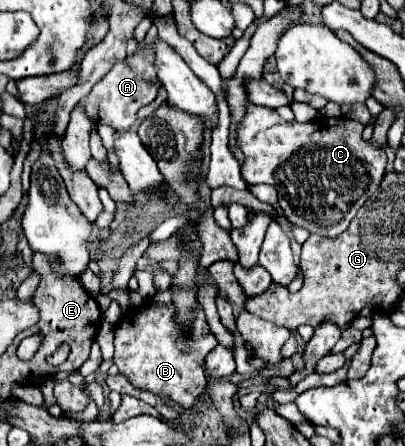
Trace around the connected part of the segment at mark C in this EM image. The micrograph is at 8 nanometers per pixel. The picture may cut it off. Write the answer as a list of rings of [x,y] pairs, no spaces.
[[[248,104],[248,112],[238,126],[238,142],[246,156],[242,176],[250,184],[274,186],[278,192],[278,204],[292,224],[320,236],[336,238],[350,226],[356,212],[378,190],[386,172],[384,150],[376,150],[372,142],[364,142],[362,130],[364,126],[360,122],[346,118],[318,118],[308,124],[300,124],[296,120],[286,122],[272,108]]]

